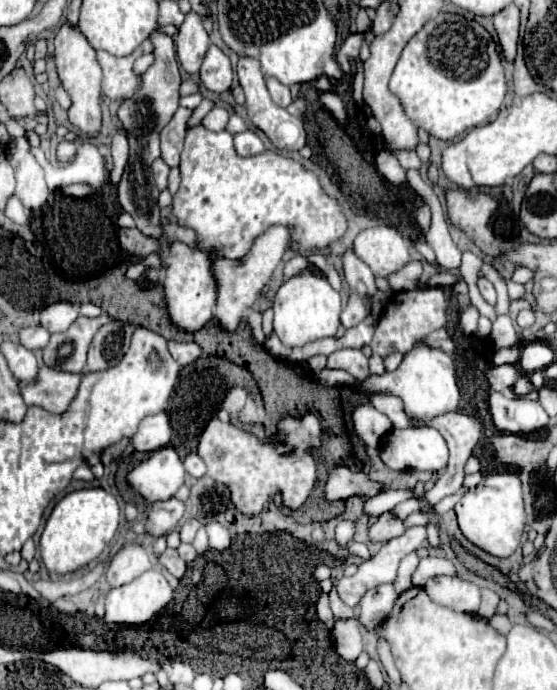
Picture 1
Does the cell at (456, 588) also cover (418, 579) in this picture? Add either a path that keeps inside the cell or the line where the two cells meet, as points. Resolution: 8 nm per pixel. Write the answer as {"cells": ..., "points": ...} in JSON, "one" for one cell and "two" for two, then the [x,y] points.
{"cells":"two","points":[[424,587],[425,584],[431,578],[436,578],[437,576],[442,575],[447,575],[450,577],[456,576]]}

